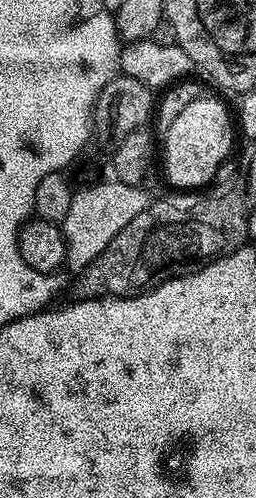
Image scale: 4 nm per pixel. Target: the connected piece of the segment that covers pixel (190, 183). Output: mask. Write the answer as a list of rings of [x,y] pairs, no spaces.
[[[203,96],[189,104],[188,108],[172,121],[172,126],[164,135],[166,178],[174,185],[171,187],[202,188],[205,187],[202,186],[205,182],[213,183],[216,175],[223,169],[222,161],[226,157],[229,159],[235,149],[234,134],[236,138],[236,126],[232,121],[231,107],[229,110],[220,99]]]

